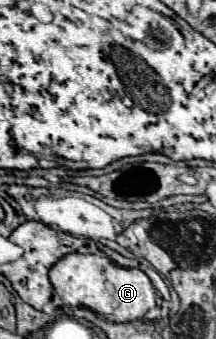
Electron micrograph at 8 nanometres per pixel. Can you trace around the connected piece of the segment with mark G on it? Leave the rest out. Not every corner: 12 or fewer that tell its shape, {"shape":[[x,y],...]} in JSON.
{"shape":[[65,255],[49,279],[65,305],[113,323],[157,305],[151,279],[107,255]]}

